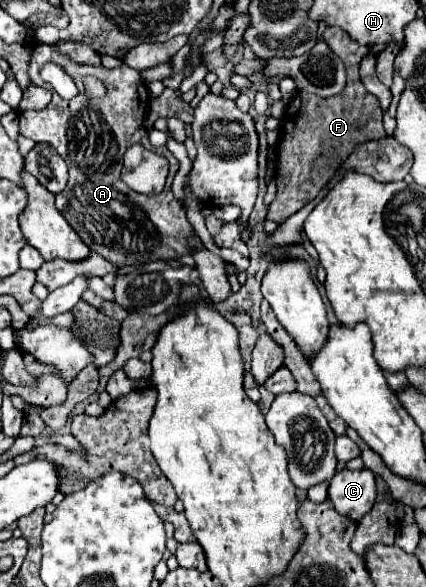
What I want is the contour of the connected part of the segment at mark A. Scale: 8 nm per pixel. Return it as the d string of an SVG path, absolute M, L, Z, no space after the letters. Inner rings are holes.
M32 43L30 45L30 65L28 75L30 81L38 87L46 87L52 91L52 103L42 111L20 111L20 135L30 137L36 143L52 145L60 157L66 161L70 171L70 181L62 193L56 195L56 207L70 223L70 227L80 235L80 239L100 253L104 259L114 263L116 267L138 263L138 261L158 261L158 259L180 259L192 255L188 241L196 237L194 227L186 217L186 207L174 199L170 185L174 173L178 171L178 161L164 147L152 147L148 141L148 133L144 127L144 113L148 107L148 91L140 81L136 69L128 65L120 65L116 69L106 67L90 67L78 65L74 59L64 55L56 45L48 43ZM46 61L56 61L72 73L74 83L78 85L78 97L70 101L62 101L54 89L44 83L38 75L40 67ZM94 75L106 87L106 95L100 99L86 97L82 77ZM140 143L146 149L164 155L170 161L170 171L166 179L166 189L158 195L142 195L132 191L120 177L122 155L126 147Z

